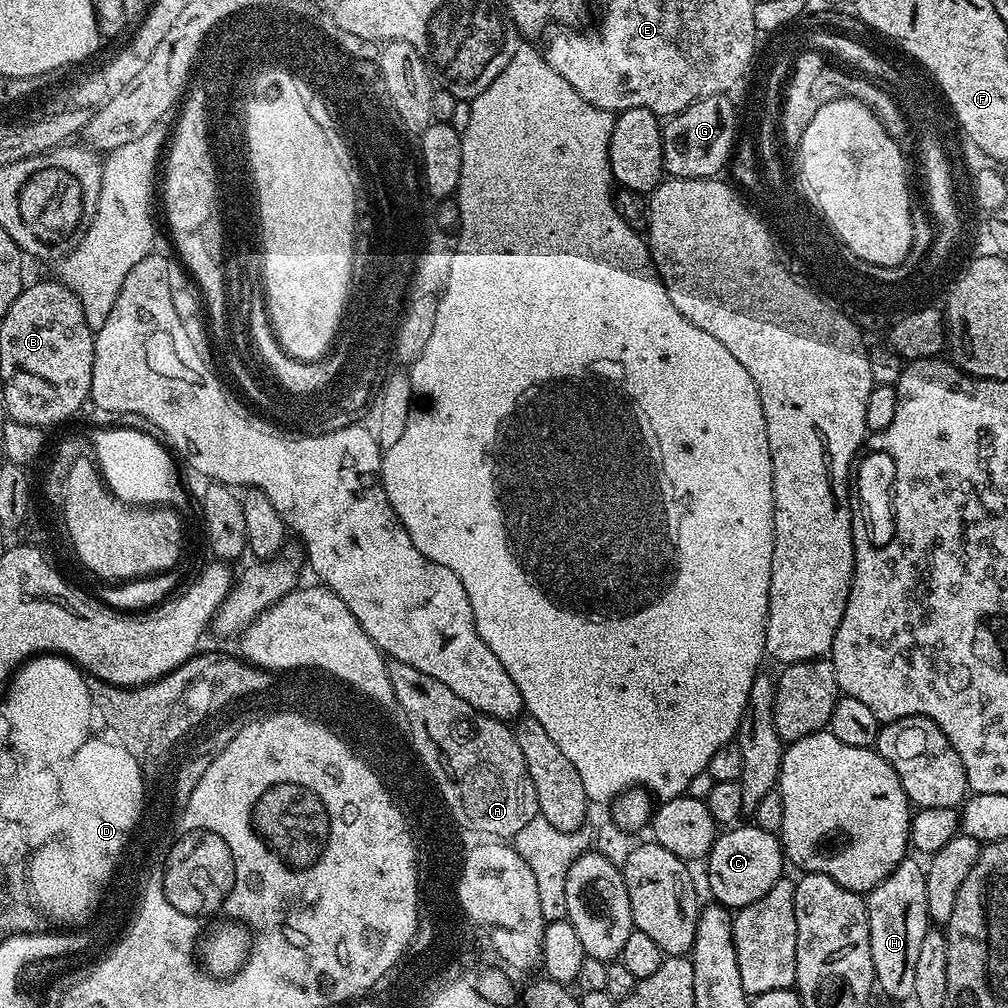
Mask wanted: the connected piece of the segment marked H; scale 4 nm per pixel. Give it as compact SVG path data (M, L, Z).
M905 858L877 888L867 893L870 958L874 958L875 987L892 1000L911 1001L918 954L930 929L923 863Z

